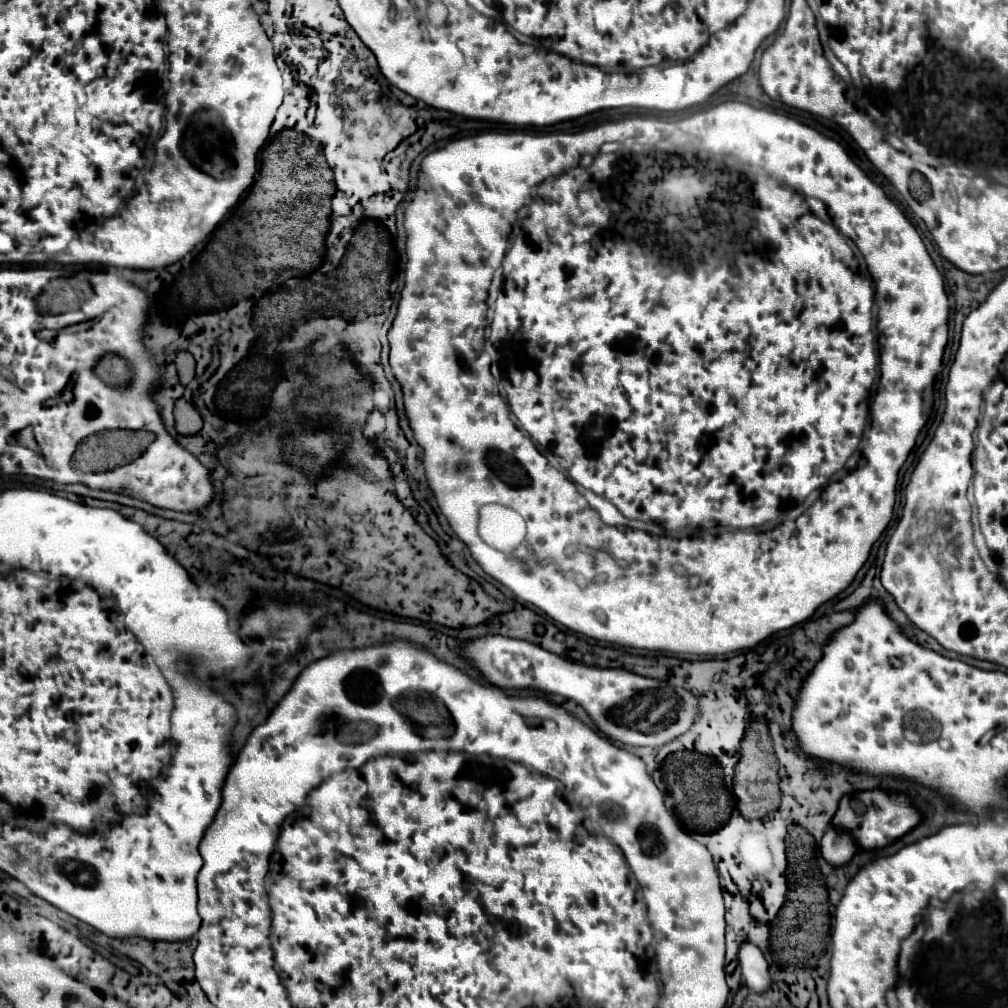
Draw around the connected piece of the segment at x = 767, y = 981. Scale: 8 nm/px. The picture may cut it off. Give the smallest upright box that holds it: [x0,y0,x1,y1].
[739,942,771,994]

